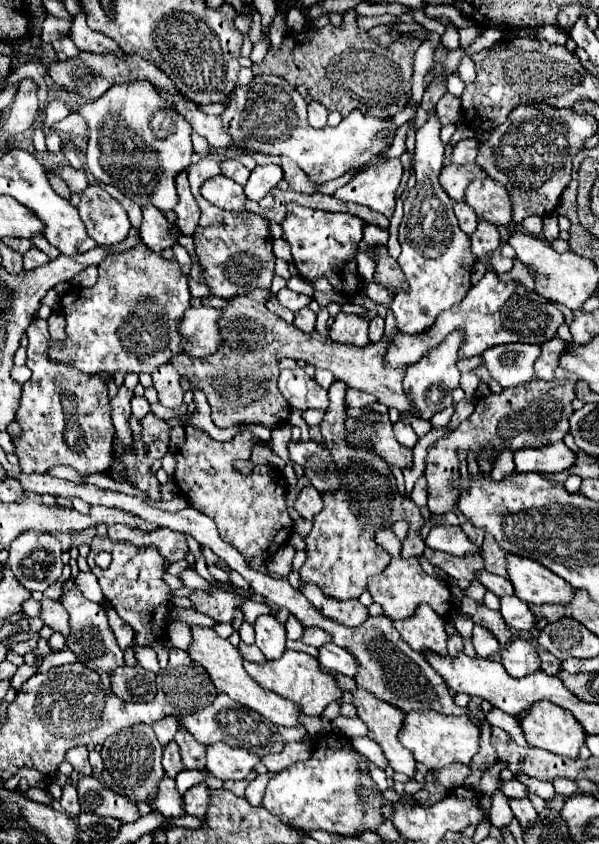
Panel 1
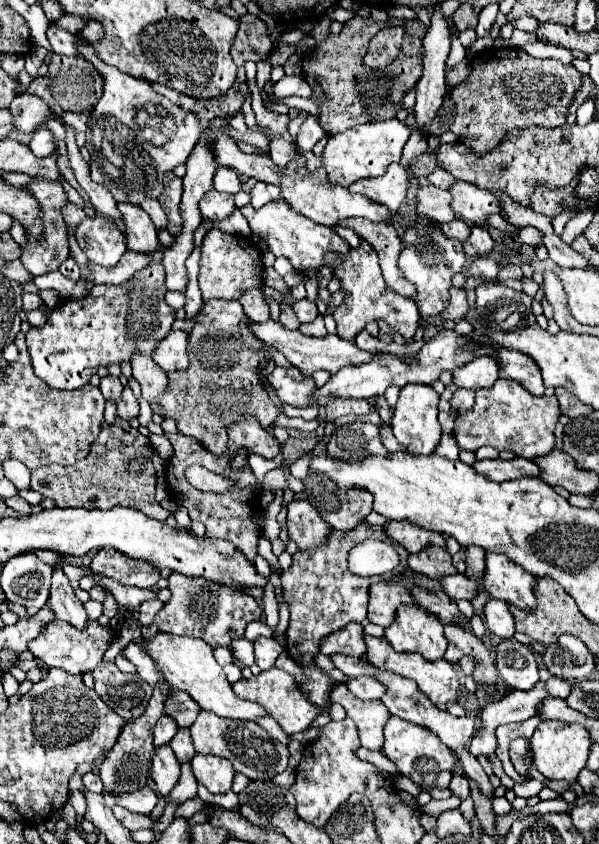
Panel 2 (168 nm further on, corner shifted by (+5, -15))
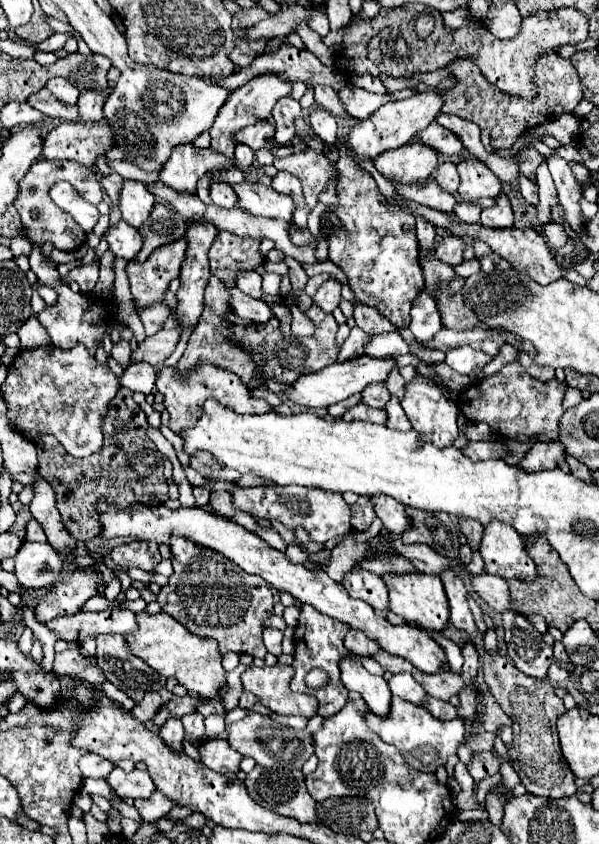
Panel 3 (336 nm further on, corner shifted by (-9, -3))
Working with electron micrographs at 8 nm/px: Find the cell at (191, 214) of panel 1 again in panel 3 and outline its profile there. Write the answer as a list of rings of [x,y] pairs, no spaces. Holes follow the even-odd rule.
[[[179,144],[173,148],[167,164],[159,170],[163,184],[177,192],[195,192],[195,182],[211,168],[219,168],[223,156],[211,148],[195,148],[193,144]]]

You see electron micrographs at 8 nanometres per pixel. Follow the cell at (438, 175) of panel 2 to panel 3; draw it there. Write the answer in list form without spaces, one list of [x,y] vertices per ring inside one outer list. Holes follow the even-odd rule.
[[[443,162],[439,168],[437,168],[437,174],[435,174],[435,180],[445,186],[447,192],[455,194],[457,188],[459,188],[459,174],[457,174],[457,166],[451,164],[451,162]]]

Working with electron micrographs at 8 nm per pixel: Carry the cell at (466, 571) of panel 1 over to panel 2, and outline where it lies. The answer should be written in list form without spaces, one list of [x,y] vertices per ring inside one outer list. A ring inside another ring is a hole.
[[[429,546],[421,554],[411,554],[409,568],[433,580],[441,580],[441,576],[447,576],[447,574],[457,574],[451,554],[437,546]]]

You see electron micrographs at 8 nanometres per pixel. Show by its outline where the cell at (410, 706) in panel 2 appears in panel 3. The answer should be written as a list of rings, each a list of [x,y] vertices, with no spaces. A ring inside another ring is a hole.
[[[429,696],[429,700],[427,700],[427,706],[425,706],[425,708],[427,708],[435,718],[439,718],[439,720],[451,720],[451,718],[457,716],[453,704],[443,702],[443,700],[437,700],[437,698],[431,698],[431,696]]]

